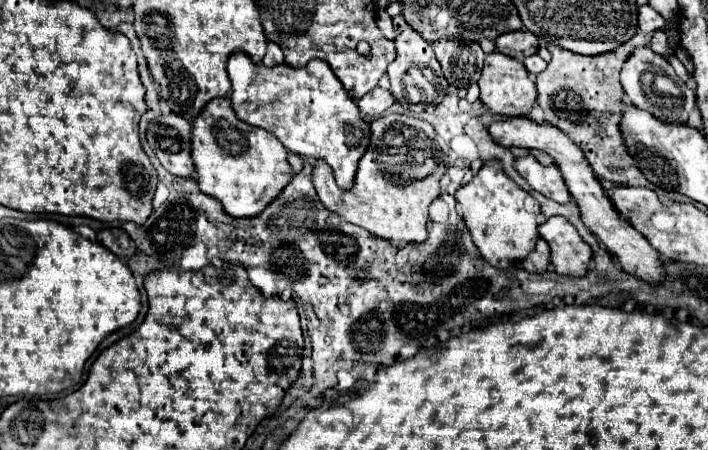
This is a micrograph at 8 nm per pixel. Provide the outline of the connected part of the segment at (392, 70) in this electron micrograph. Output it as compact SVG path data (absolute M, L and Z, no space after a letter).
M401 15L393 19L393 27L395 27L395 33L397 33L397 37L395 37L397 57L387 69L387 75L391 79L391 93L395 95L395 99L403 107L407 107L411 103L431 103L431 105L441 103L443 97L447 95L449 83L443 77L441 65L435 59L431 45Z

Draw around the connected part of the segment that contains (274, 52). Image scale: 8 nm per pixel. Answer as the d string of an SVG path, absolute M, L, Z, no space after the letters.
M269 41L267 53L265 53L265 57L263 57L263 65L273 67L273 65L279 65L279 63L283 63L283 51L279 49L279 45L275 45L273 41Z

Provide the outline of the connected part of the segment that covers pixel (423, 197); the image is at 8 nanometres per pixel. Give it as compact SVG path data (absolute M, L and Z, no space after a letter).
M383 115L377 121L373 121L369 125L369 129L371 129L371 139L373 137L375 139L367 147L367 153L361 157L355 183L349 191L341 189L335 183L335 179L331 175L331 167L325 161L319 159L313 165L311 179L317 189L319 201L327 209L339 213L345 221L355 223L355 225L371 231L377 237L385 237L393 245L407 245L407 243L415 243L415 241L425 241L427 239L427 207L435 197L439 197L439 181L445 173L445 167L441 161L441 147L439 147L439 141L435 139L437 133L427 121L421 121L421 119L415 119L409 115Z

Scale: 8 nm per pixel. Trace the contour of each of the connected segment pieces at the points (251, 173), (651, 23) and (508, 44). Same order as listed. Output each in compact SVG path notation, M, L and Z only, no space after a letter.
M229 97L209 101L193 119L191 157L201 191L221 201L225 213L233 217L253 217L253 213L261 213L291 179L287 149L281 141L261 127L243 123L235 115Z
M643 5L639 7L639 29L643 33L653 33L657 29L663 29L667 21L663 21L663 15L659 15L653 7Z
M511 31L511 33L503 33L495 39L495 47L499 53L513 57L517 61L523 61L529 55L537 53L539 41L531 31Z

